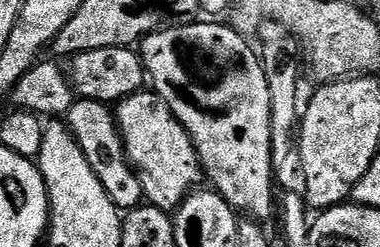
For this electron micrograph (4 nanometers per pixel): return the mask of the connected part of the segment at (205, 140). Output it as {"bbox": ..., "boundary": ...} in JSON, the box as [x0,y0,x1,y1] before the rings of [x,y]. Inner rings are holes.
{"bbox":[140,20,276,223],"boundary":[[[209,20],[202,21],[199,25],[190,25],[194,23],[174,23],[171,29],[159,27],[154,33],[149,33],[142,38],[140,42],[140,56],[143,65],[146,66],[149,84],[152,86],[153,92],[162,96],[162,101],[176,115],[176,119],[188,131],[188,135],[192,139],[192,143],[198,152],[198,159],[202,162],[202,171],[205,180],[211,181],[213,188],[223,197],[231,207],[239,214],[245,215],[247,218],[253,219],[259,223],[266,223],[270,216],[276,213],[276,193],[274,197],[274,160],[275,154],[272,152],[270,142],[270,99],[268,79],[265,78],[265,67],[261,56],[254,51],[251,43],[245,36],[242,36],[229,24],[218,25],[222,23],[211,23]]]}

